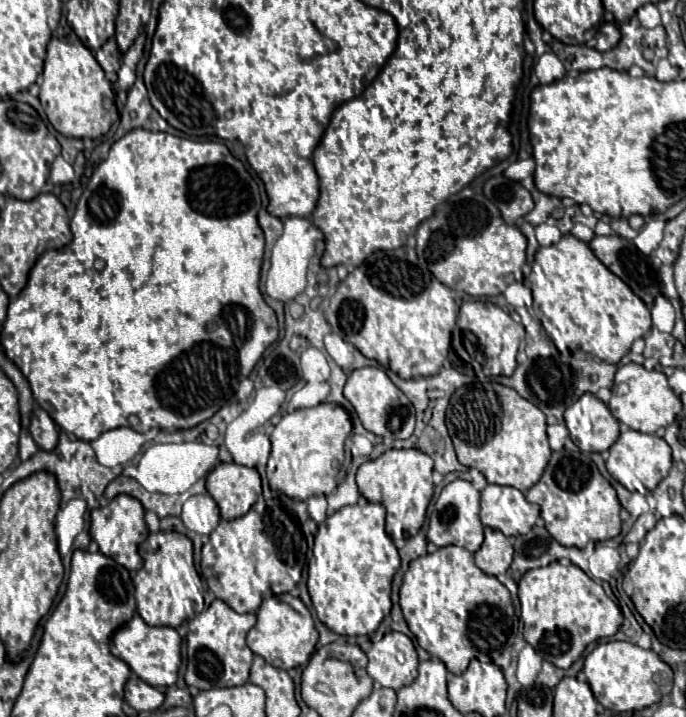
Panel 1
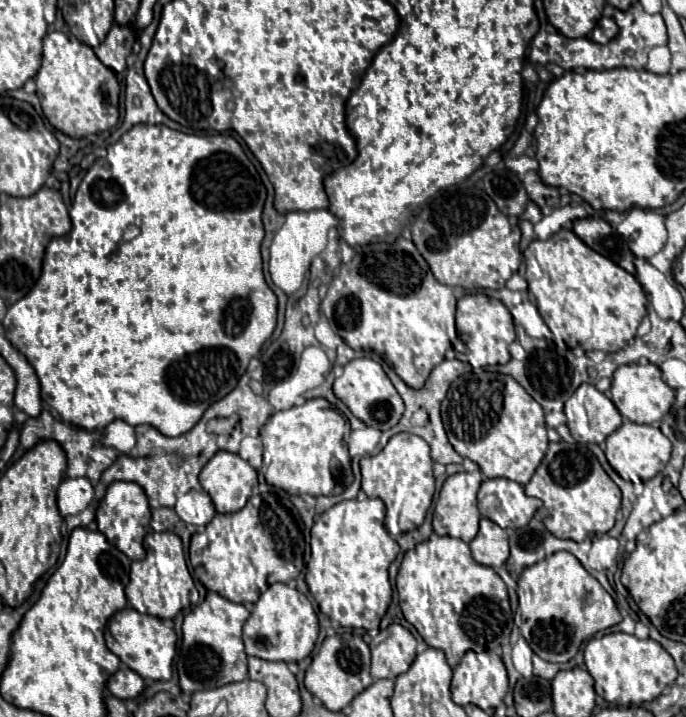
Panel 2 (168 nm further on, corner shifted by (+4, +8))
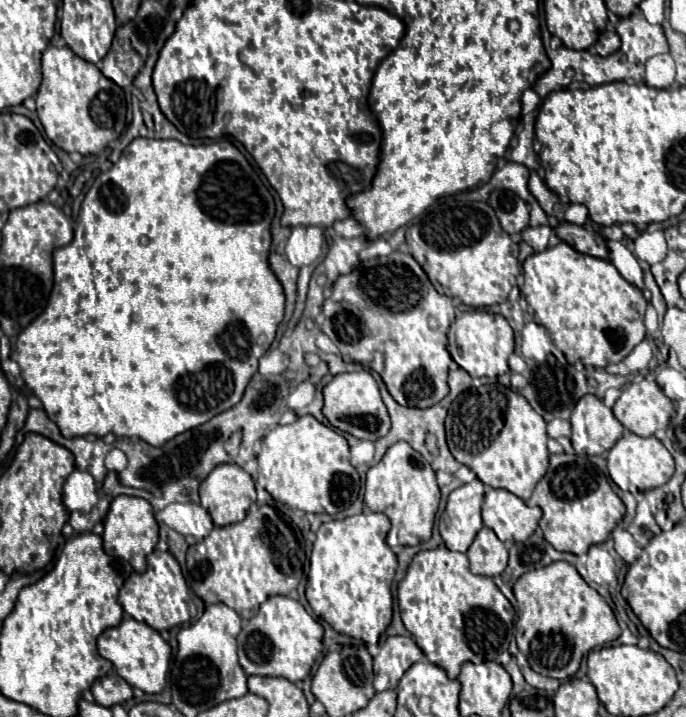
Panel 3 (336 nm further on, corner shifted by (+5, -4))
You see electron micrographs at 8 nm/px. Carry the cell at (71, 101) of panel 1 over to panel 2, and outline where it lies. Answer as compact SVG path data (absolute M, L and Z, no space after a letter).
M67 30L49 32L43 38L43 60L35 82L45 118L71 138L109 130L119 120L119 82L115 72L105 68L95 52Z

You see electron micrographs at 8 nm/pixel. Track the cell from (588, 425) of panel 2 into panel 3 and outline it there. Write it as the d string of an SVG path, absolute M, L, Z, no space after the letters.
M584 396L572 412L572 446L578 454L604 454L622 436L624 426L596 396Z

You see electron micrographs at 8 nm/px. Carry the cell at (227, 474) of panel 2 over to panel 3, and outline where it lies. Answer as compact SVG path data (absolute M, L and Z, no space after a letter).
M220 464L200 484L200 500L216 526L240 522L256 500L254 480L236 464Z

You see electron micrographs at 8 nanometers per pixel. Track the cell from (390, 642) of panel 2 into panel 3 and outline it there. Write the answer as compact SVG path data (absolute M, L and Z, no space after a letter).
M390 636L374 658L374 688L394 690L402 674L424 658L418 644L408 636Z

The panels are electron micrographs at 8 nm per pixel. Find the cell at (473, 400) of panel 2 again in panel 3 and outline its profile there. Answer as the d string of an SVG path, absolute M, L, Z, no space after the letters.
M486 384L462 392L446 416L446 438L452 456L476 472L490 488L504 488L528 500L538 480L548 470L548 434L544 418L524 400L502 384Z

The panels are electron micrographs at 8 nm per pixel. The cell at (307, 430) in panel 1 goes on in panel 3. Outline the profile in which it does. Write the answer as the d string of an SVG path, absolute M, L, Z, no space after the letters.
M300 416L294 424L276 426L262 440L258 454L260 474L266 478L268 494L278 502L316 514L336 514L358 498L360 476L350 464L348 442L336 430L320 424L314 416Z

